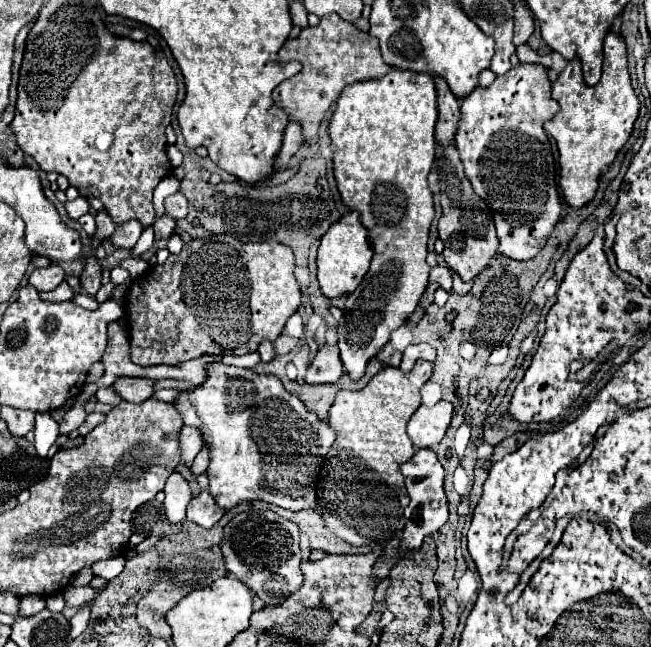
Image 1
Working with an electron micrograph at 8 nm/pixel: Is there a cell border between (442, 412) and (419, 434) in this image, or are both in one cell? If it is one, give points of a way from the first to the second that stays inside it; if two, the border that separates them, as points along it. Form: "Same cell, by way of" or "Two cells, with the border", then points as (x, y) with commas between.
Same cell, by way of (430, 424)

